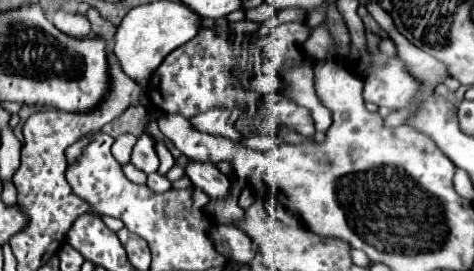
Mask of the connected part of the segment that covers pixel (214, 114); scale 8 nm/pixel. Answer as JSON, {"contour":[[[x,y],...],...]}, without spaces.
{"contour":[[[212,109],[206,111],[202,115],[196,115],[190,119],[190,123],[204,131],[204,133],[212,133],[212,135],[224,135],[230,139],[240,141],[242,135],[234,129],[234,121],[240,117],[242,111],[224,111],[224,109]]]}

